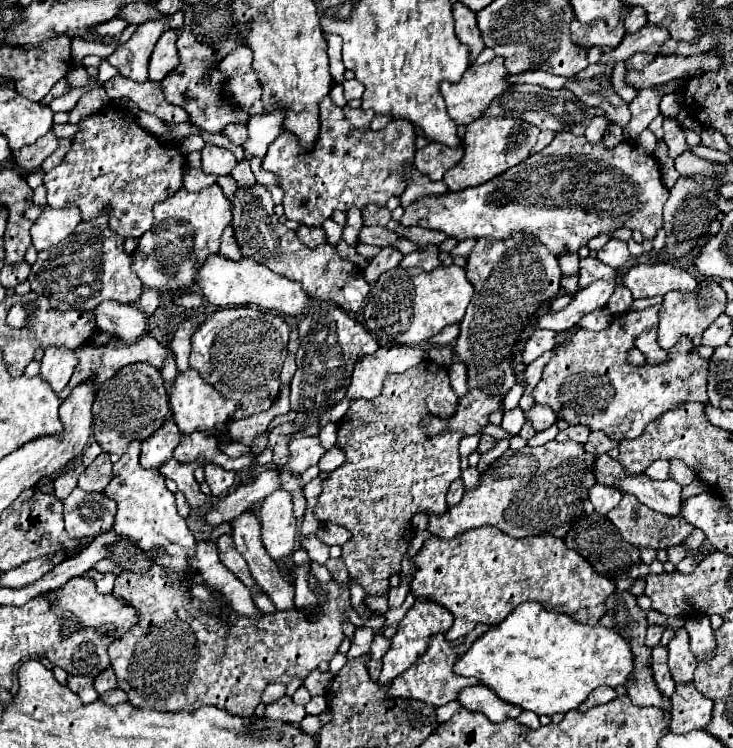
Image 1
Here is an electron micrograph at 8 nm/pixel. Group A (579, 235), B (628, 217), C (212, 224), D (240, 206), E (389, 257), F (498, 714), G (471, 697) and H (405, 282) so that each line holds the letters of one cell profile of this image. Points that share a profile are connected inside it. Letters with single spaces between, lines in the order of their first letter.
A B
C
D
E
F G
H

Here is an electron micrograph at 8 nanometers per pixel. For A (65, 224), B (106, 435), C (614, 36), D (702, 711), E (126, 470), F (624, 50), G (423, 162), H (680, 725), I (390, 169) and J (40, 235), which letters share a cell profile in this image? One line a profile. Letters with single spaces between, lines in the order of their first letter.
A J
B
C
D H
E
F
G
I

